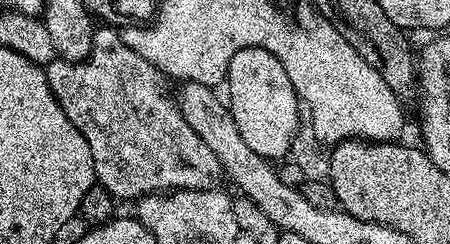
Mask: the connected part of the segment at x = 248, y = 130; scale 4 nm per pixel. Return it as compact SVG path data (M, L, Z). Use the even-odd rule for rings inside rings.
M246 47L238 51L228 61L228 75L226 86L228 85L228 97L226 104L230 115L234 119L234 127L238 127L238 135L246 141L246 147L254 151L258 156L265 159L272 157L283 158L288 145L284 141L292 141L296 137L296 128L302 121L302 105L298 100L294 87L290 83L290 75L286 75L286 67L283 61L278 60L270 51L259 49L258 47Z

